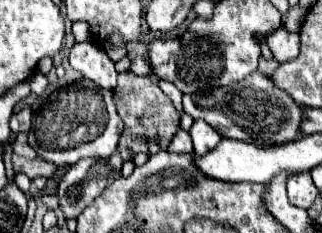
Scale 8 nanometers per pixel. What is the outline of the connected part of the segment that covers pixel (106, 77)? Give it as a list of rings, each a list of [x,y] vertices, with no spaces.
[[[90,40],[72,46],[70,66],[100,88],[112,90],[116,86],[114,62],[102,48],[96,48],[96,44],[92,44]]]

